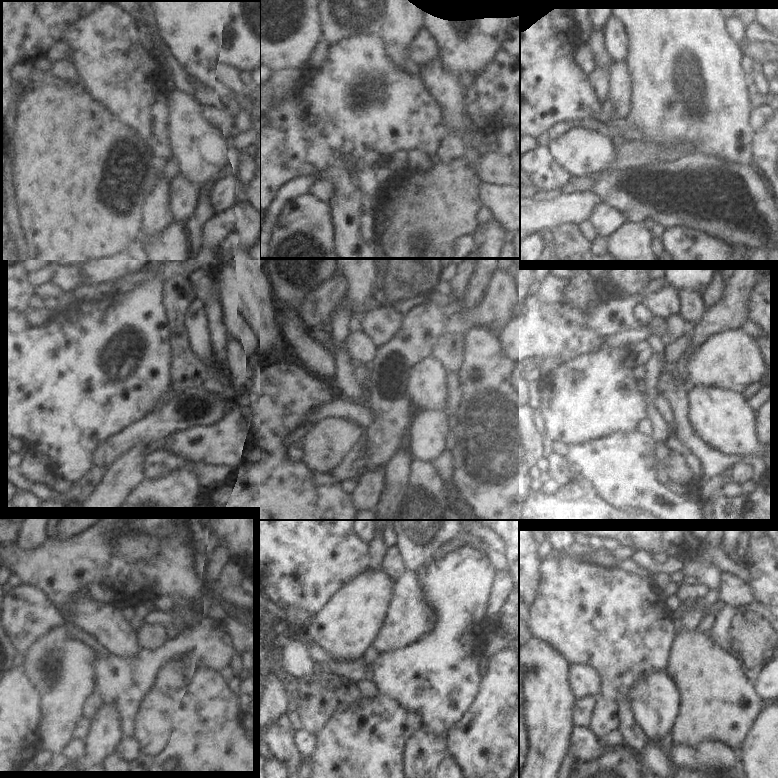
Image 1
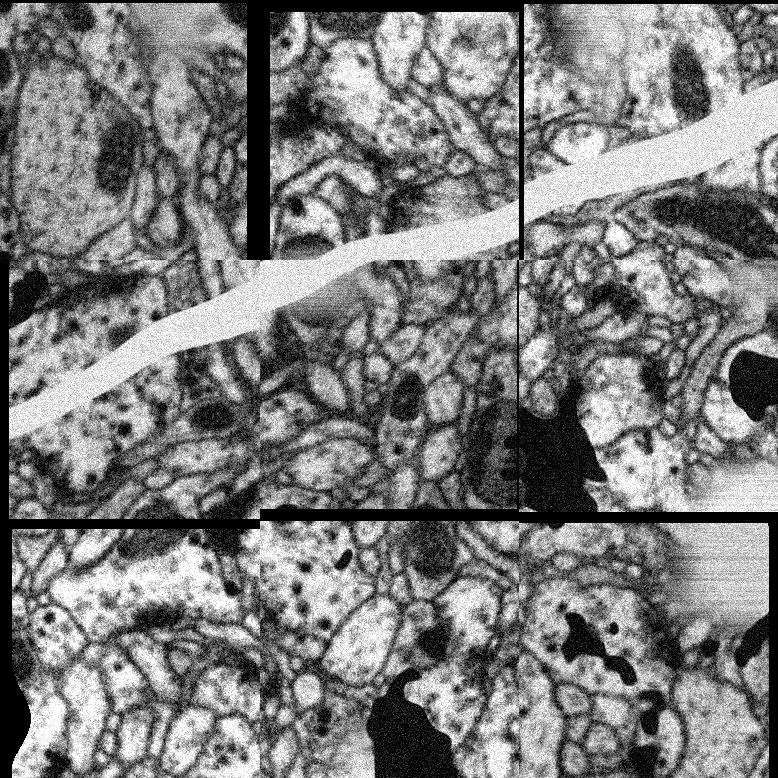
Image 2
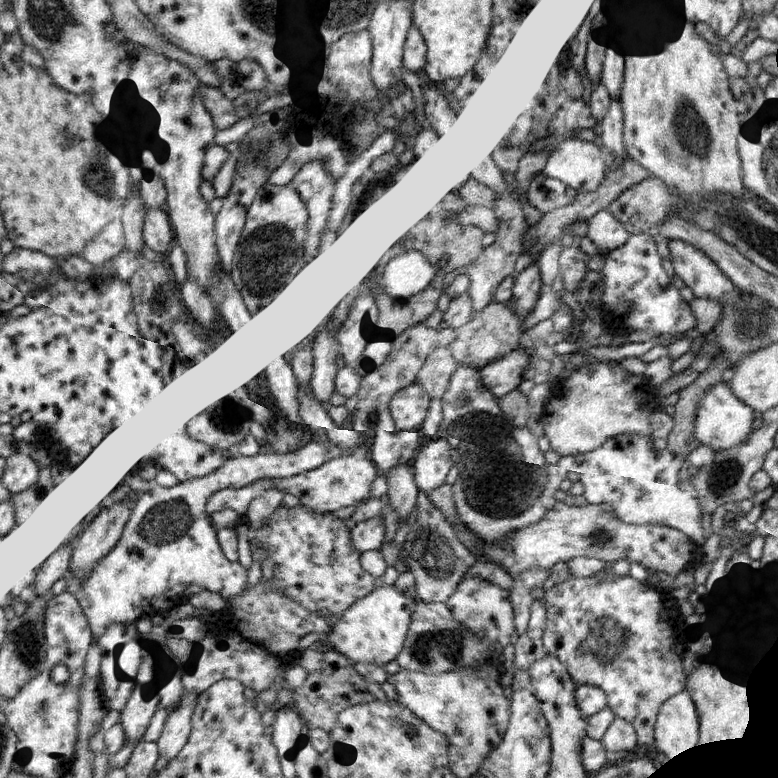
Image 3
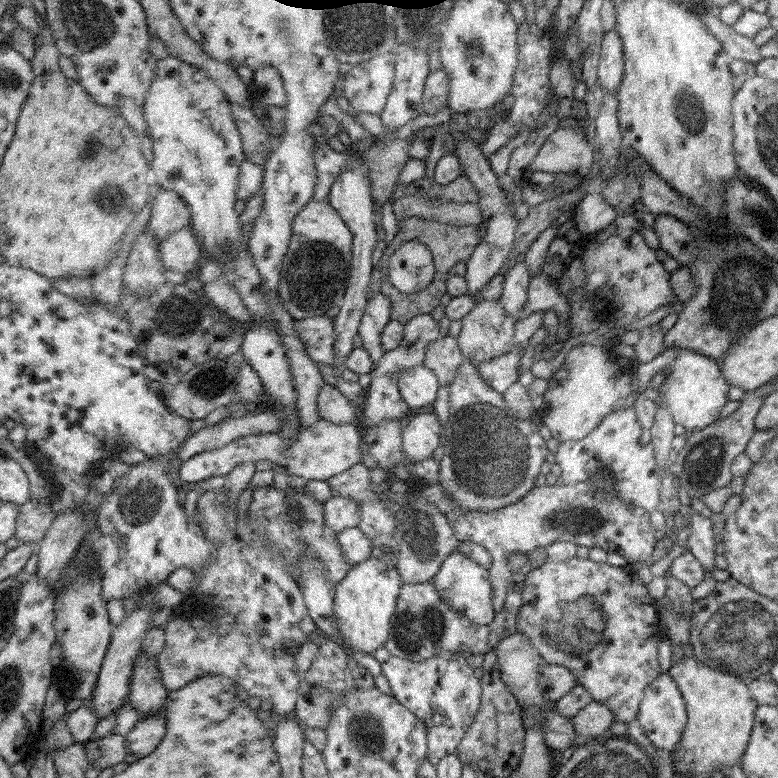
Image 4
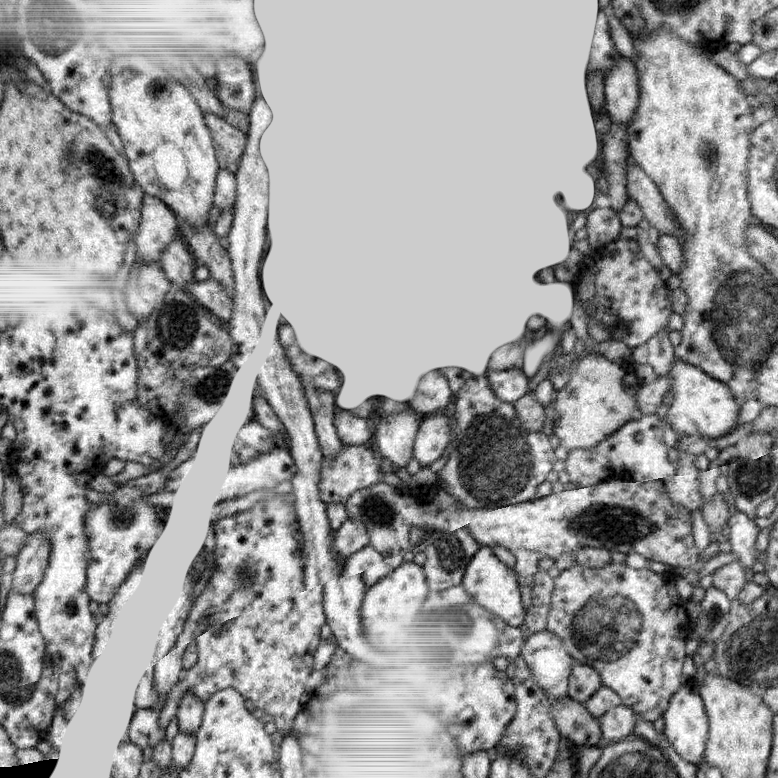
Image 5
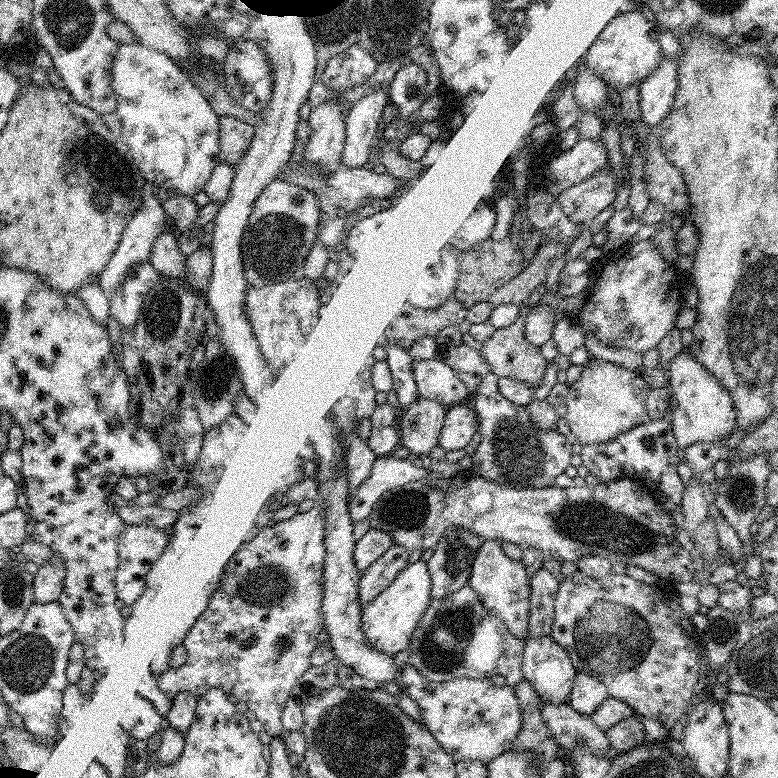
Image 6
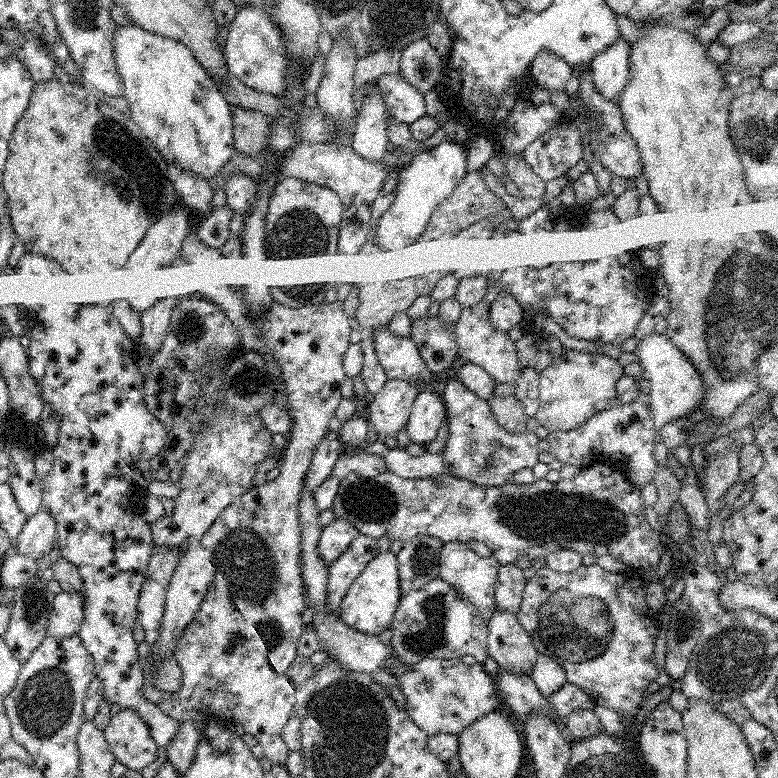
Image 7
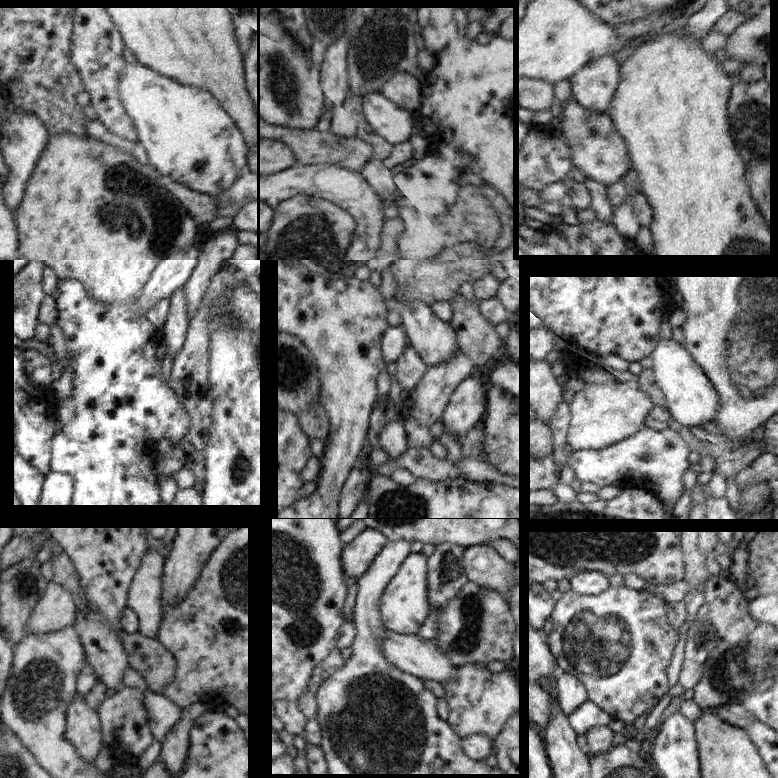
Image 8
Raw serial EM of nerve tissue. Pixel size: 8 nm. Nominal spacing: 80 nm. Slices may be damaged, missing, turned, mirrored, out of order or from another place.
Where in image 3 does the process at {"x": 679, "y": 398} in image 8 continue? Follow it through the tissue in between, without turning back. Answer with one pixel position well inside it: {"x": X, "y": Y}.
{"x": 725, "y": 424}

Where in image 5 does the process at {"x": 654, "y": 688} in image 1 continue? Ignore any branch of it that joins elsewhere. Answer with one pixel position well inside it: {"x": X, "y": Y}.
{"x": 686, "y": 724}

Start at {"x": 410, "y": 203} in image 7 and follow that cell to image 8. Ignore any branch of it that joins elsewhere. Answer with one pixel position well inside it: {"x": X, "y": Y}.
{"x": 466, "y": 114}

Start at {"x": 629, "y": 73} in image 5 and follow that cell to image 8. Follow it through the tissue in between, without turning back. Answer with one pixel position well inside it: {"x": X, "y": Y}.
{"x": 595, "y": 85}

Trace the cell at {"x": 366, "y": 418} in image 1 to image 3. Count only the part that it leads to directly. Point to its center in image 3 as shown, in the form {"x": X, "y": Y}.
{"x": 169, "y": 551}

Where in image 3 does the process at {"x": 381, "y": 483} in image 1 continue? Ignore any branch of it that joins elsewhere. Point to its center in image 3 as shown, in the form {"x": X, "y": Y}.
{"x": 368, "y": 536}

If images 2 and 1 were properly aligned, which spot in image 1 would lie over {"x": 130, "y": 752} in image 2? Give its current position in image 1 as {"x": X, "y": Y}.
{"x": 105, "y": 736}

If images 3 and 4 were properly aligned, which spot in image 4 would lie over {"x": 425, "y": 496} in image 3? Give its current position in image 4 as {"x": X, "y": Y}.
{"x": 413, "y": 471}

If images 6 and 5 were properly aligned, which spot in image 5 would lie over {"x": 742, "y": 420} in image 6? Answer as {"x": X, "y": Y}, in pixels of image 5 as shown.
{"x": 735, "y": 411}

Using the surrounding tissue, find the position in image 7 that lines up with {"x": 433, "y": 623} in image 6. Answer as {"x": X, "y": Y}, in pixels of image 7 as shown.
{"x": 405, "y": 611}

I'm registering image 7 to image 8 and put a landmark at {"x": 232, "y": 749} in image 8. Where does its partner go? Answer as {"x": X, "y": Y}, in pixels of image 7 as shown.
{"x": 240, "y": 767}

